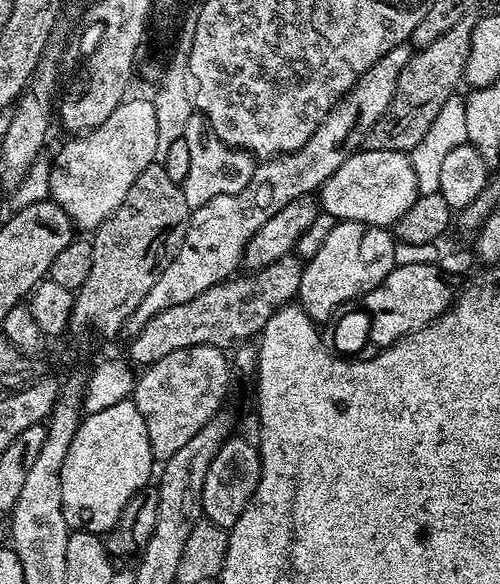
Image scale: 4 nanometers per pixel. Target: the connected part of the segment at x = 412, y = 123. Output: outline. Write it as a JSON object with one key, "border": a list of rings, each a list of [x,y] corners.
{"border":[[[471,16],[458,19],[446,35],[434,39],[424,49],[416,49],[413,52],[410,63],[398,75],[398,87],[394,87],[394,99],[390,99],[390,107],[374,123],[372,132],[368,134],[366,141],[369,146],[378,151],[398,151],[399,153],[411,154],[418,143],[430,131],[430,123],[442,108],[442,103],[450,99],[457,92],[456,84],[464,81],[464,68],[466,59],[470,55],[470,35],[474,21]]]}

